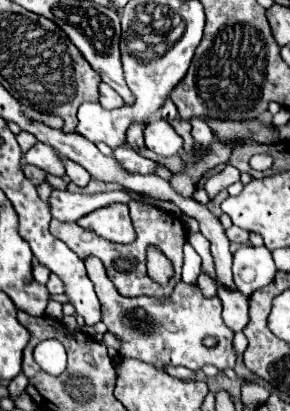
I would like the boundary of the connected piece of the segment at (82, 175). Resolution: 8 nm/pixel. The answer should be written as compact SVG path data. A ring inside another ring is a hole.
M60 154L58 155L63 164L66 164L66 168L68 168L68 178L70 178L74 184L78 184L78 186L82 188L82 186L86 186L86 184L90 182L90 174L88 174L86 170L82 170L80 164L72 164L69 159L64 158Z

